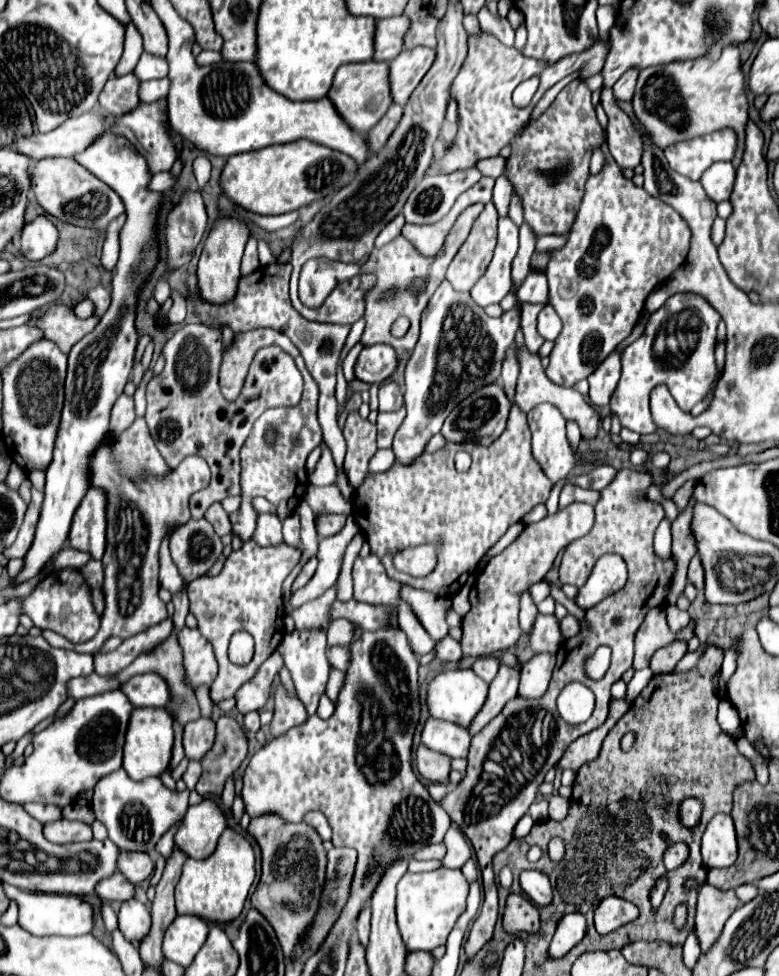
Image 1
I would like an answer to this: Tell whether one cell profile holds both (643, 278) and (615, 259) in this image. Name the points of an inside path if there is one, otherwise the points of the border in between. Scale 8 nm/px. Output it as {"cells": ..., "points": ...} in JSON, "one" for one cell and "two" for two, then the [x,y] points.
{"cells":"one","points":[[637,259]]}

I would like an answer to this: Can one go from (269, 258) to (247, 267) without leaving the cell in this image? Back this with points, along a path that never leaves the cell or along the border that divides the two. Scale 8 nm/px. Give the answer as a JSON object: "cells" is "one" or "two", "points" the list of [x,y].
{"cells":"two","points":[[259,237],[257,240],[257,250],[261,266]]}

